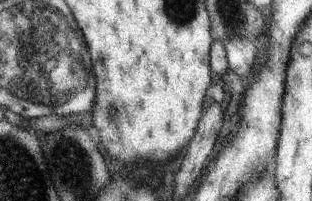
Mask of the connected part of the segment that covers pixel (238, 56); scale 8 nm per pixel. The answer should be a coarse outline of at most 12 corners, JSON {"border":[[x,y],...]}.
{"border":[[251,39],[222,43],[229,75],[251,78],[256,53]]}

